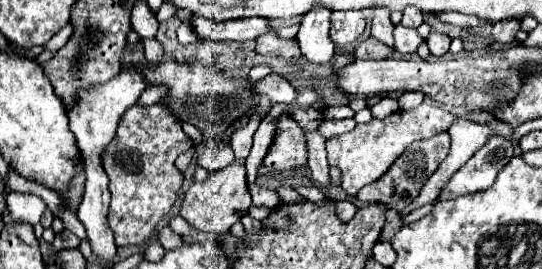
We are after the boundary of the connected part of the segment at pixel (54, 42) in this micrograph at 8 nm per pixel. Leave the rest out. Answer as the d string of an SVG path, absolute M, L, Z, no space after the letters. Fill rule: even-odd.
M68 23L62 30L60 30L55 36L53 36L49 40L45 47L53 52L58 51L66 44L72 33L73 27L71 23Z

